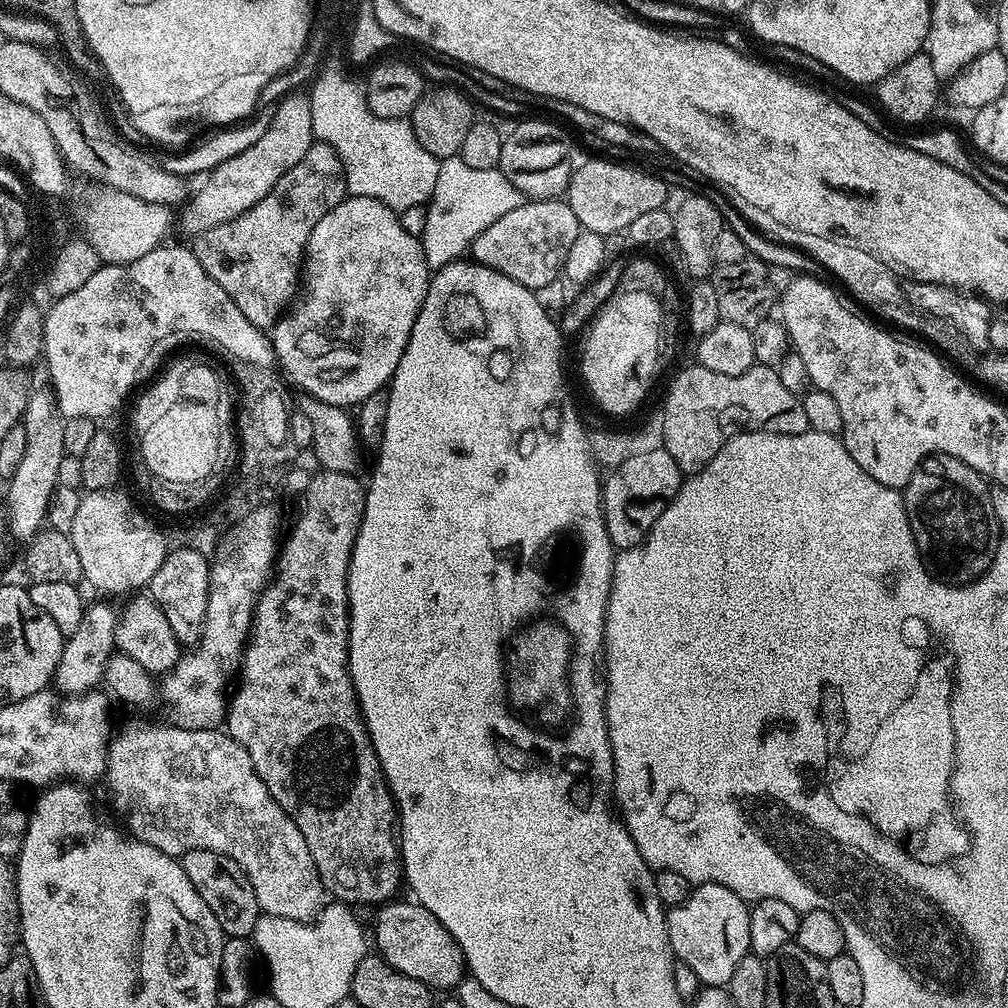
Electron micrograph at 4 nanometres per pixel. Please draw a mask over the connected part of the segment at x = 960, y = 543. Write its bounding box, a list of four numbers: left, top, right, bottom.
[902,452,994,578]

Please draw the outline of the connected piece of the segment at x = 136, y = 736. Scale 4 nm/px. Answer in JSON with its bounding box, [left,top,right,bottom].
[108,724,326,921]

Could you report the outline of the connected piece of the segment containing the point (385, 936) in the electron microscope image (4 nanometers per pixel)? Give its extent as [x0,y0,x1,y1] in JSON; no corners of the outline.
[375,900,466,990]

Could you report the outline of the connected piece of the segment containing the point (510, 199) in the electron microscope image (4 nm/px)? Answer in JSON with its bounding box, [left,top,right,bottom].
[421,167,526,270]

